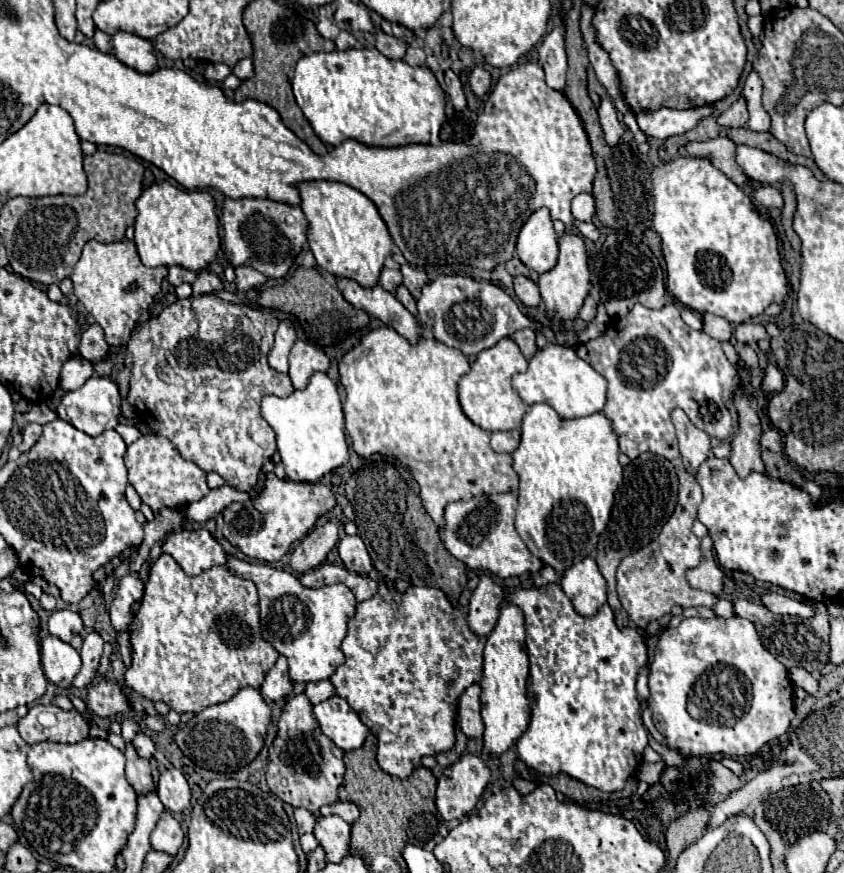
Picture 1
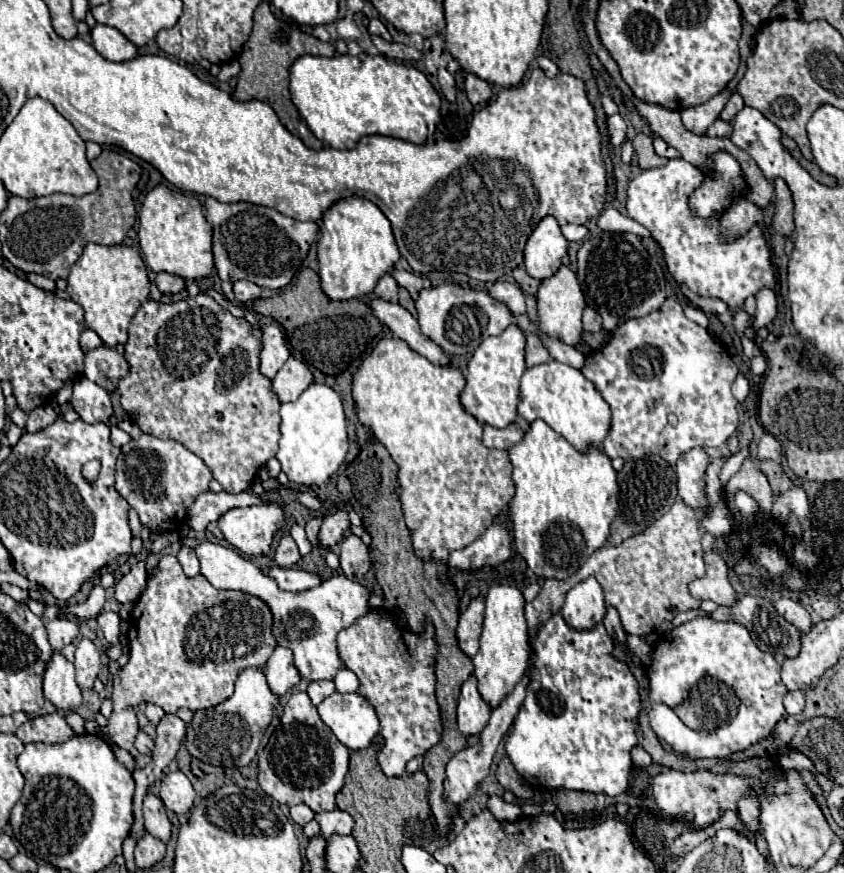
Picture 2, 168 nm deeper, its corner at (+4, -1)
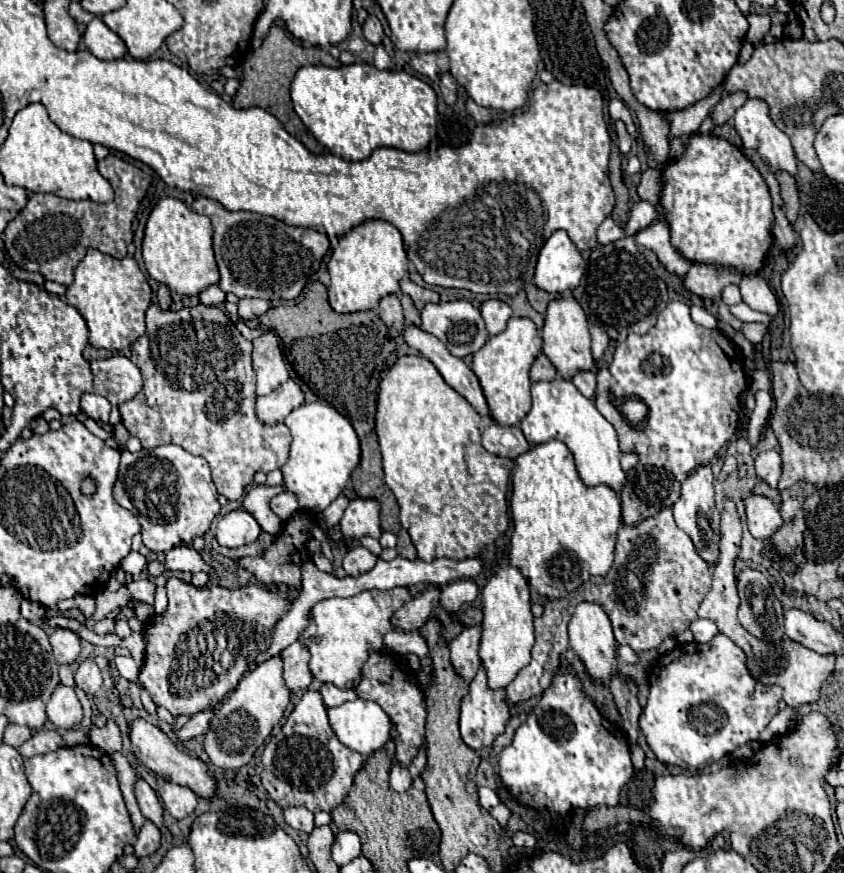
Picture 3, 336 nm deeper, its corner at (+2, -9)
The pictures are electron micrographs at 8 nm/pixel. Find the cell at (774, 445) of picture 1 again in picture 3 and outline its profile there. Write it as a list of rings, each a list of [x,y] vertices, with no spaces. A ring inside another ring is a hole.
[[[762,451],[756,457],[756,475],[770,487],[776,487],[782,475],[782,459],[778,451]]]

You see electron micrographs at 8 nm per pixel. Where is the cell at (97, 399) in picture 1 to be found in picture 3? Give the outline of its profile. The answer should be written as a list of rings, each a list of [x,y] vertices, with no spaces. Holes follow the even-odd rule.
[[[86,393],[82,397],[82,411],[94,419],[94,421],[100,421],[100,423],[108,423],[108,415],[110,415],[110,409],[112,405],[108,403],[108,399],[100,397],[100,395],[94,395],[94,393]]]

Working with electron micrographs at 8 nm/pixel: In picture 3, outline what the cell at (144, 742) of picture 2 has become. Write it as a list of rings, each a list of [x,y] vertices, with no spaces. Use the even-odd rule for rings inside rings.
[[[136,719],[130,723],[130,743],[136,759],[150,771],[162,775],[168,781],[174,781],[178,785],[190,787],[198,797],[202,799],[212,799],[216,795],[216,779],[208,773],[208,767],[202,759],[188,755],[184,749],[180,749],[166,733],[162,733],[156,725]]]

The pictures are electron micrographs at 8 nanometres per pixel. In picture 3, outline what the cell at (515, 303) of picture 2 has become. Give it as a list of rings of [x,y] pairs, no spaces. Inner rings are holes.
[[[488,299],[480,305],[480,313],[482,313],[482,319],[484,319],[484,325],[486,325],[486,331],[490,333],[490,337],[498,335],[502,329],[506,329],[506,323],[508,319],[512,317],[512,309],[502,303],[502,301],[496,301],[496,299]]]

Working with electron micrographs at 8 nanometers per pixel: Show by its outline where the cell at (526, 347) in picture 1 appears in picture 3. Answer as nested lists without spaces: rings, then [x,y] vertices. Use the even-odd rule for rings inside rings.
[[[544,353],[538,355],[538,359],[534,361],[532,369],[530,369],[530,379],[532,383],[538,383],[538,381],[552,381],[556,377],[556,369],[552,367],[552,363],[548,361],[548,357]]]

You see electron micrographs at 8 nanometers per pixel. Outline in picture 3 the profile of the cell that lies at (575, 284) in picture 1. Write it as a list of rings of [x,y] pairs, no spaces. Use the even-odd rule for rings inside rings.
[[[574,297],[570,299],[556,299],[550,301],[548,311],[546,311],[546,321],[544,321],[544,329],[542,329],[542,339],[544,339],[544,355],[550,359],[550,363],[556,367],[556,371],[572,381],[574,375],[582,373],[582,371],[592,371],[594,369],[594,359],[590,353],[590,331],[588,331],[588,319],[582,311],[582,307],[578,305],[578,301]]]

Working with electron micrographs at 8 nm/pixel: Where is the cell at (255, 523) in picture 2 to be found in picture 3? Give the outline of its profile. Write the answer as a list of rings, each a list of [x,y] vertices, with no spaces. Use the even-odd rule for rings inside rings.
[[[232,511],[216,525],[216,539],[222,547],[242,547],[260,535],[258,521],[246,511]]]

